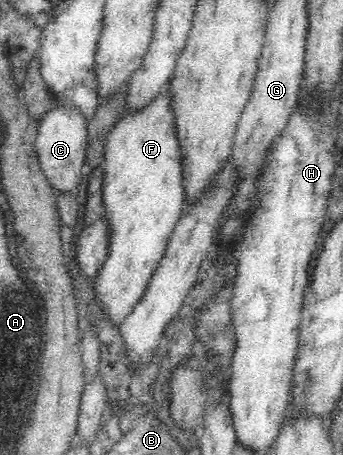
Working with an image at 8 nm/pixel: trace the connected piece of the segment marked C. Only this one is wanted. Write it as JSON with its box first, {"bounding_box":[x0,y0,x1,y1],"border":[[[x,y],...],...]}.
{"bounding_box":[37,106,88,197],"border":[[[56,106],[54,111],[46,115],[37,129],[37,154],[41,171],[57,195],[70,197],[78,191],[82,183],[82,167],[86,163],[88,150],[87,123],[78,112],[70,107]]]}

